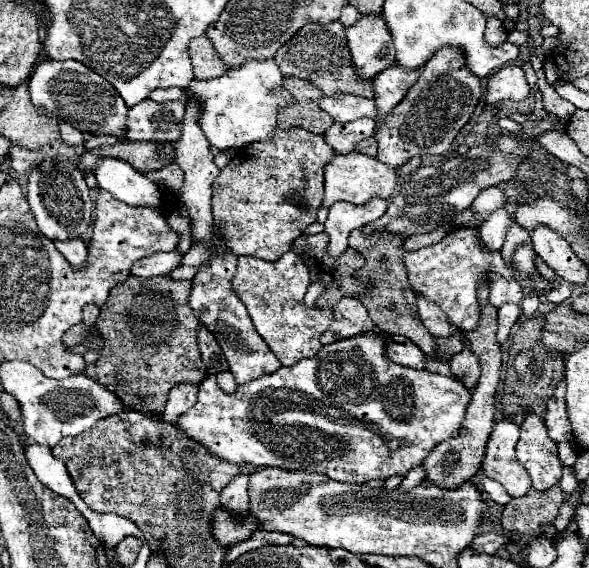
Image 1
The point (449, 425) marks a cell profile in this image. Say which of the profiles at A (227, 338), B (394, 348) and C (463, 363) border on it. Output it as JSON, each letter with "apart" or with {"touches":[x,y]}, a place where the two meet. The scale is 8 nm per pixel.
{"A":{"touches":[261,376]},"B":{"touches":[396,362]},"C":{"touches":[462,384]}}

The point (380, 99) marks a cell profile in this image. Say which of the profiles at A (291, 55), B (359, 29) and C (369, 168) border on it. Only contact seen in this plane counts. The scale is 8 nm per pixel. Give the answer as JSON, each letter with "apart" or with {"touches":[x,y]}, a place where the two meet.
{"A":{"touches":[371,88]},"B":{"touches":[382,70]},"C":"apart"}

